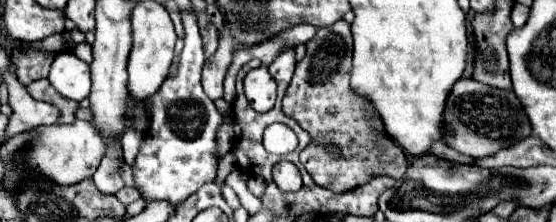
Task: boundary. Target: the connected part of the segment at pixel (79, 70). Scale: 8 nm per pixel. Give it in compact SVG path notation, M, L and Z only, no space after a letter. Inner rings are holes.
M59 53L51 65L47 79L57 89L57 93L67 99L83 101L89 97L89 65L77 59L73 53Z

